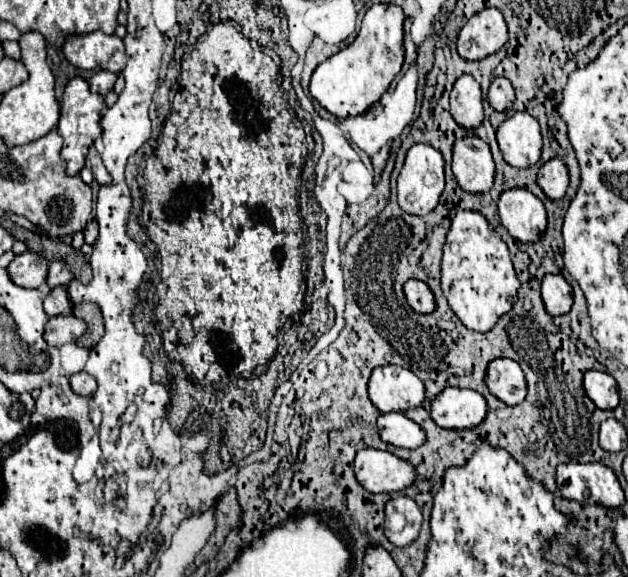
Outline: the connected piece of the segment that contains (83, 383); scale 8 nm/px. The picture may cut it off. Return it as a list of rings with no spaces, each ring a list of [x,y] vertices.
[[[81,371],[81,373],[75,373],[71,375],[71,389],[77,393],[77,395],[83,395],[83,397],[91,397],[97,389],[97,381],[95,377],[91,377],[89,373]]]

